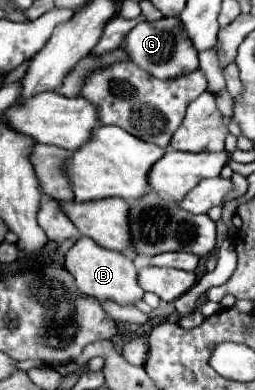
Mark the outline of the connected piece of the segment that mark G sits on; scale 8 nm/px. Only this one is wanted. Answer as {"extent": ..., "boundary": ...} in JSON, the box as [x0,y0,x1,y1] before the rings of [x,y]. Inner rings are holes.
{"extent":[122,17,198,79],"boundary":[[[164,17],[158,21],[142,21],[128,35],[122,45],[128,57],[138,63],[138,67],[146,69],[150,75],[158,79],[174,79],[184,73],[192,73],[198,69],[198,51],[192,41],[186,37],[182,23],[176,17]]]}

